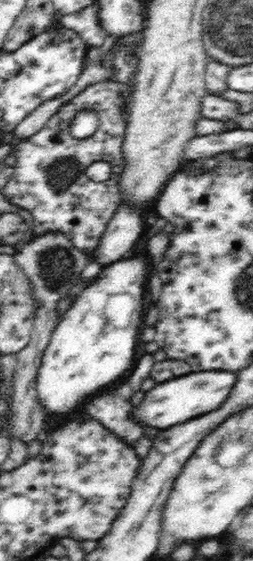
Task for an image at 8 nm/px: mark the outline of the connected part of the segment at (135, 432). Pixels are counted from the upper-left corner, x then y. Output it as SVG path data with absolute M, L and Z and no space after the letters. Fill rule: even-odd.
M146 353L140 356L134 368L124 380L100 391L97 395L94 395L85 402L83 406L84 413L90 416L90 418L101 422L106 428L110 429L114 435L120 437L122 441L126 441L126 443L130 443L130 445L135 445L136 441L140 437L145 436L145 434L144 429L142 429L138 423L134 422L134 419L130 416L132 408L130 397L140 390L140 386L142 386L142 382L144 382L146 378L151 378L150 374L152 368L154 368L154 364L155 361L152 354Z

